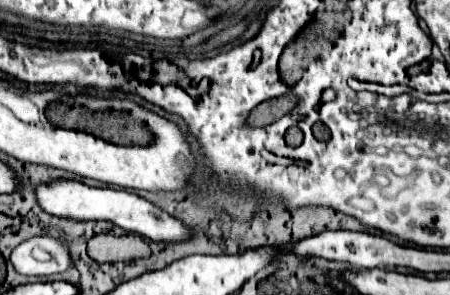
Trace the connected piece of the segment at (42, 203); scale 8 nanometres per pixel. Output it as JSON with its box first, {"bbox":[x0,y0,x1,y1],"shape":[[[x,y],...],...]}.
{"bbox":[35,179,191,241],"shape":[[[59,179],[53,181],[51,185],[39,185],[35,189],[35,197],[39,207],[59,219],[69,219],[69,221],[109,221],[129,233],[137,233],[141,237],[147,237],[151,241],[185,241],[191,235],[191,229],[187,229],[181,221],[169,217],[165,211],[155,209],[149,201],[127,193],[123,189],[109,189],[109,187],[89,187],[81,181],[71,181],[71,179]]]}

